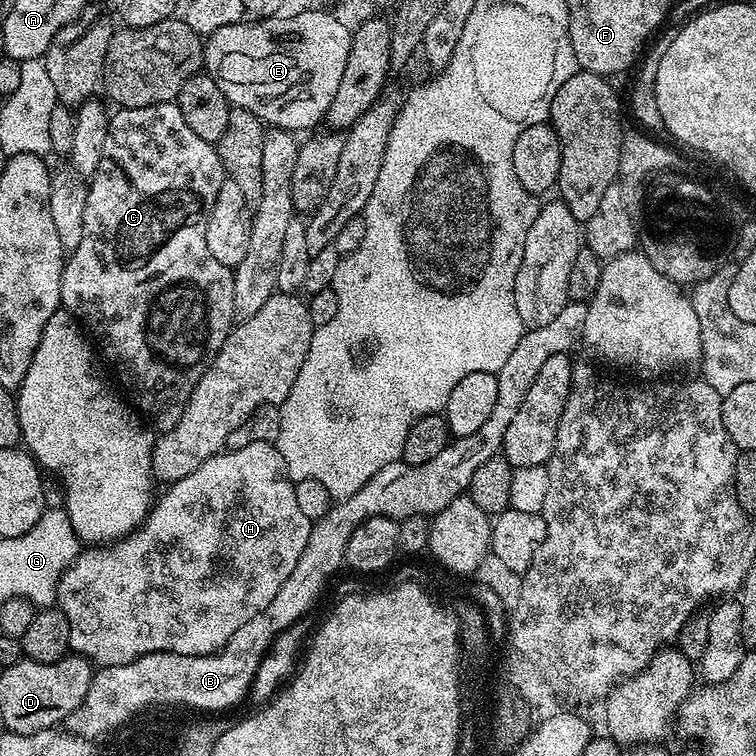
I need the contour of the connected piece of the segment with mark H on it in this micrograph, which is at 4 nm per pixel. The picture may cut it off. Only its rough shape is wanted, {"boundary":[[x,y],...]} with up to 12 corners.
{"boundary":[[275,444],[206,458],[56,604],[100,668],[219,652],[313,521]]}

